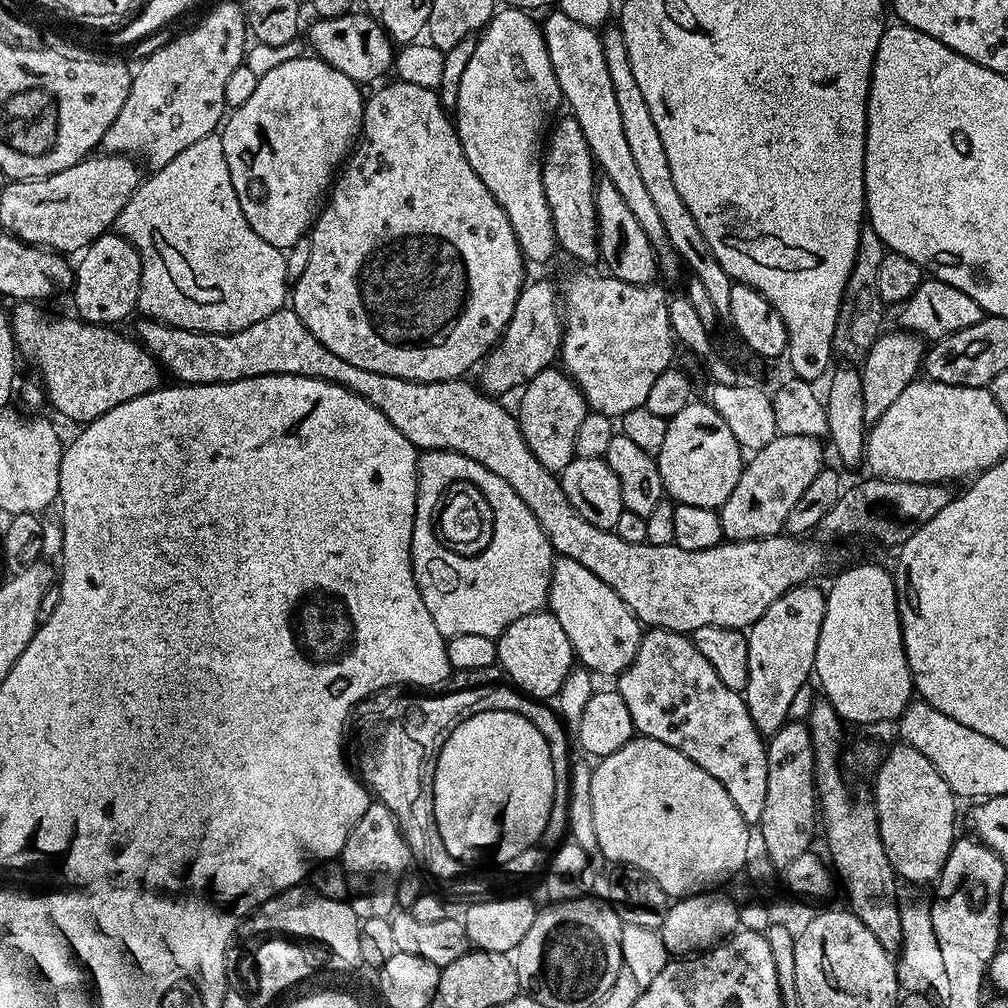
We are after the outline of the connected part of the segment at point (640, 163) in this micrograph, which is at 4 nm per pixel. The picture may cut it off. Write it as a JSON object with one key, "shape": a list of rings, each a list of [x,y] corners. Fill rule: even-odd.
{"shape":[[[605,27],[600,37],[602,50],[605,52],[606,67],[610,72],[611,85],[614,88],[618,111],[622,114],[622,130],[626,130],[626,142],[634,162],[654,201],[658,215],[662,217],[662,226],[666,226],[666,238],[670,238],[670,246],[680,255],[681,265],[692,271],[691,275],[702,282],[702,290],[710,294],[717,313],[727,313],[730,306],[730,290],[734,281],[722,270],[718,258],[714,258],[714,250],[710,250],[710,242],[702,238],[702,230],[698,230],[698,222],[694,222],[694,214],[686,210],[686,202],[682,202],[682,194],[674,186],[674,177],[670,175],[670,162],[666,158],[666,146],[662,146],[662,137],[658,134],[658,126],[654,126],[654,118],[650,118],[650,106],[646,106],[646,98],[642,98],[642,89],[634,79],[634,70],[630,70],[630,54],[626,50],[626,38],[619,27]]]}

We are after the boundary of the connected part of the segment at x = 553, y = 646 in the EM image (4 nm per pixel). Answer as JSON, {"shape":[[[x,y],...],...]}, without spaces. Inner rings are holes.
{"shape":[[[547,610],[531,612],[510,622],[510,626],[506,626],[506,630],[496,640],[496,659],[503,675],[520,692],[543,702],[559,693],[566,678],[574,670],[570,638],[566,638],[566,630],[562,630],[558,618],[554,618]]]}

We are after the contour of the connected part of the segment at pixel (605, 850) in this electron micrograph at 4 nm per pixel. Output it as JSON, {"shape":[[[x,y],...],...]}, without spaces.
{"shape":[[[637,735],[628,740],[626,746],[614,750],[614,754],[603,757],[592,770],[590,802],[600,856],[613,860],[613,865],[637,868],[650,874],[669,898],[694,896],[715,889],[715,884],[730,879],[750,859],[750,825],[738,814],[738,806],[730,802],[730,794],[726,794],[706,770],[686,758],[686,754],[674,750],[674,746],[666,746],[666,742]]]}

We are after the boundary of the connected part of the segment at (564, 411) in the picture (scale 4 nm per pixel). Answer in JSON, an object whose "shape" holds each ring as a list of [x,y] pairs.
{"shape":[[[556,366],[534,374],[534,378],[523,385],[520,394],[518,419],[526,446],[530,446],[534,458],[538,458],[542,466],[559,474],[576,456],[578,426],[582,426],[582,418],[590,411],[588,404],[572,377]]]}

